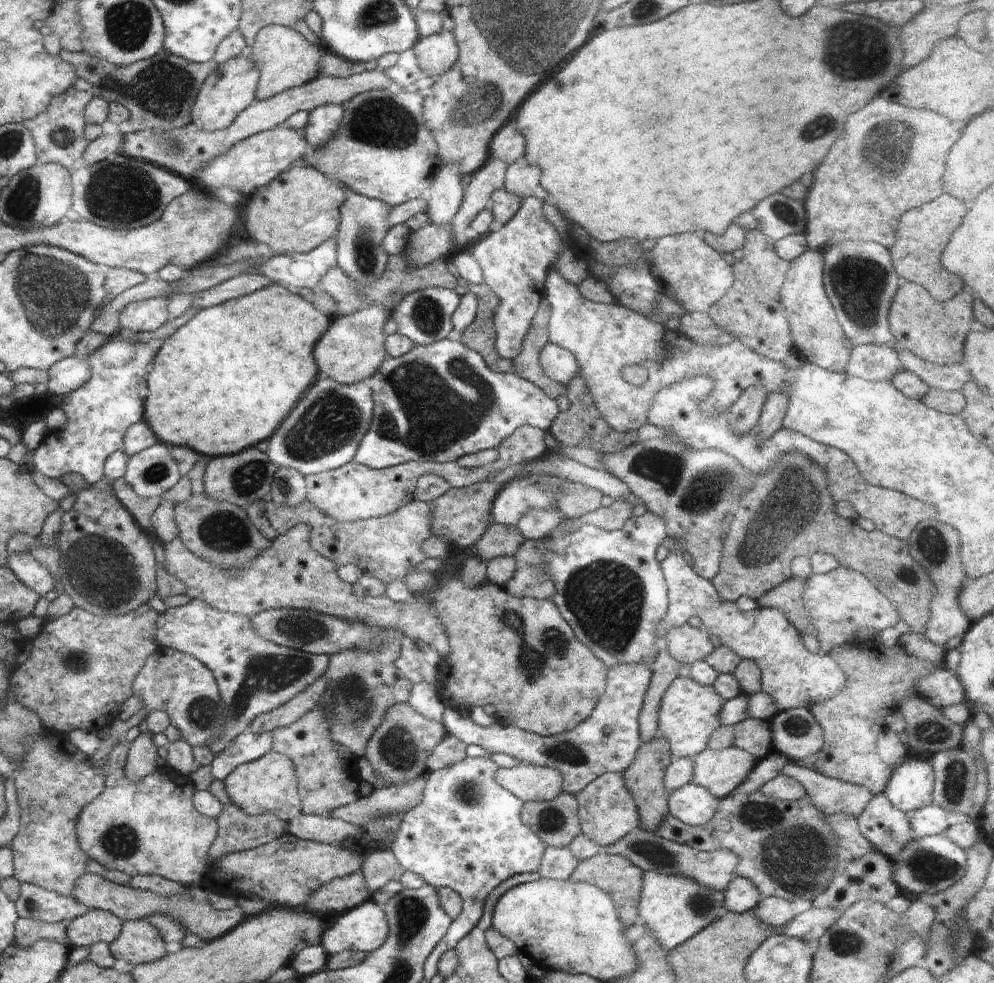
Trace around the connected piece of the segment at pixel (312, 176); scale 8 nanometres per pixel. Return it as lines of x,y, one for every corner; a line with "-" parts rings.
300,160
273,178
264,192
258,192
248,204
246,230
258,242
270,248
270,254
308,252
324,240
336,238
340,224
340,206
346,195
340,182

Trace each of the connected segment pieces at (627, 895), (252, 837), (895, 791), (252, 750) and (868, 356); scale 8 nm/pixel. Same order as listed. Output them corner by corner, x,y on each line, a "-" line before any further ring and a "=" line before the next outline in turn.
600,852
593,857
582,859
578,866
572,871
568,880
581,883
590,883
599,886
611,896
614,901
619,919
624,927
640,925
643,920
639,916
639,902
643,889
644,871
632,864
626,857
620,855
607,855
=
230,802
228,808
224,808
216,819
218,825
217,835
209,848
210,866
215,866
219,858
225,857
225,854
264,846
289,831
289,823
285,820
280,820
276,815
271,815
270,813
262,813
258,816
249,815
232,802
=
907,758
893,769
883,793
894,808
910,814
933,804
934,776
928,762
=
246,729
220,751
211,764
211,773
215,779
223,780
238,765
262,758
272,748
271,732
256,735
=
856,345
851,348
846,372
870,381
888,382
904,368
893,345

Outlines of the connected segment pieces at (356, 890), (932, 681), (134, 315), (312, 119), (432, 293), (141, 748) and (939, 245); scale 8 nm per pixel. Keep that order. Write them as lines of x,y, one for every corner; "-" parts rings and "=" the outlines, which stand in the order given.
356,871
339,879
332,879
316,889
307,900
314,915
325,919
327,914
349,911
370,900
372,894
365,885
363,872
=
938,669
934,674
929,674
917,681
918,688
926,688
924,698
932,706
952,706
966,702
964,685
952,671
=
152,297
131,302
123,311
120,311
119,316
120,326
125,334
153,331
168,320
170,317
166,297
=
324,105
310,112
303,128
310,149
316,151
329,142
339,129
344,113
344,105
=
428,287
412,293
390,313
390,320
398,323
398,333
406,335
415,345
427,345
446,339
453,328
452,315
459,305
460,295
454,289
=
150,734
134,738
127,749
127,762
124,766
126,776
134,783
140,783
144,777
160,770
157,766
158,753
=
942,194
940,198
936,198
924,206
904,212
900,218
900,226
896,232
896,244
890,250
892,264
904,280
926,286
930,296
934,296
936,300
950,300
964,288
962,280
958,280
958,284
952,282
954,276
950,276
950,272
942,270
942,264
940,264
942,250
944,250
946,242
950,240
950,234
962,222
964,214
966,214
966,208
960,200
956,200
948,194

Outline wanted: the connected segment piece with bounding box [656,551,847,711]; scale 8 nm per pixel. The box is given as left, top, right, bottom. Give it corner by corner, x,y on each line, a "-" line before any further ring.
686,552
670,553
660,565
665,583
667,586
667,597
669,605
666,614
663,616
662,622
657,625
657,637
663,644
663,636
666,631
672,627
680,626
687,622
690,616
698,616
706,623
706,628
710,634
714,633
721,639
722,645
728,645
734,649
742,659
750,659
754,661
761,670
761,690
770,695
776,703
777,710
783,711
791,708
807,708
811,709
815,704
828,700
833,697
844,685
844,671
828,654
819,655
812,654
806,650
802,642
802,634
798,629
793,627
778,607
760,607
757,606
751,611
742,611
740,603
719,599
719,594
714,585
701,576
688,564

